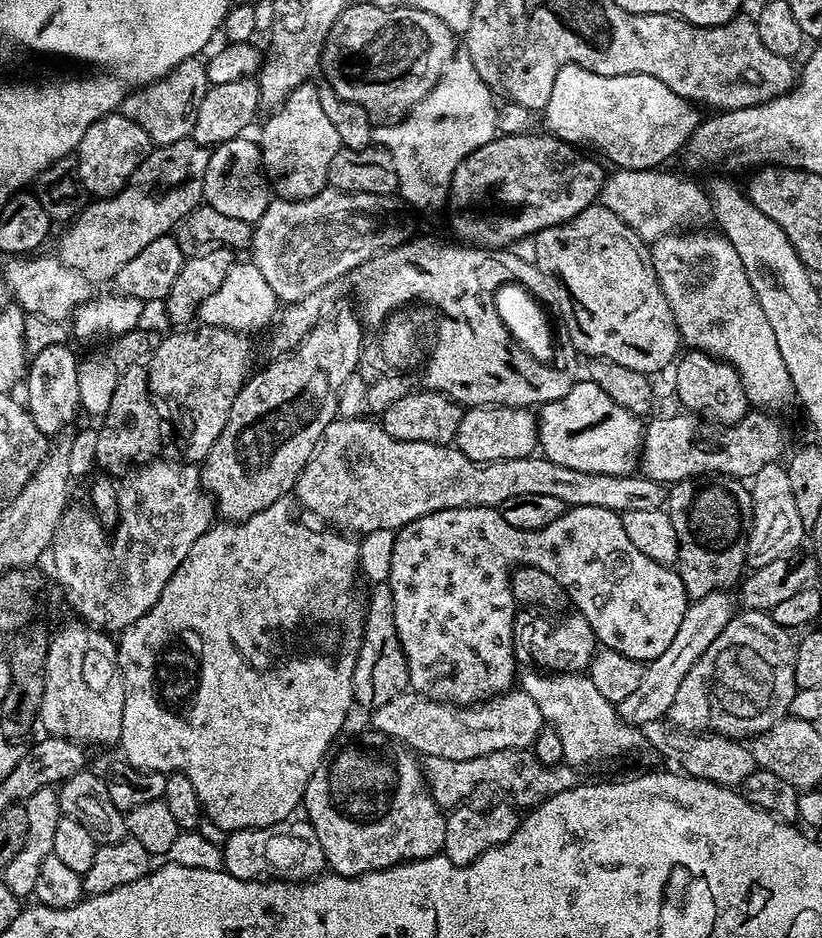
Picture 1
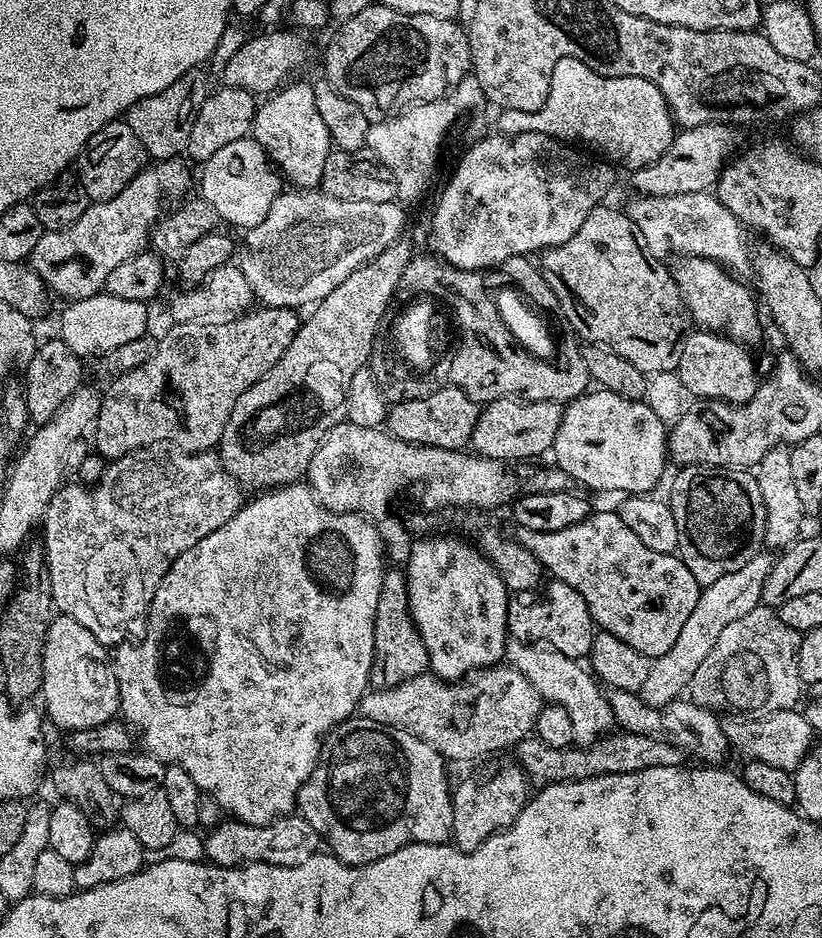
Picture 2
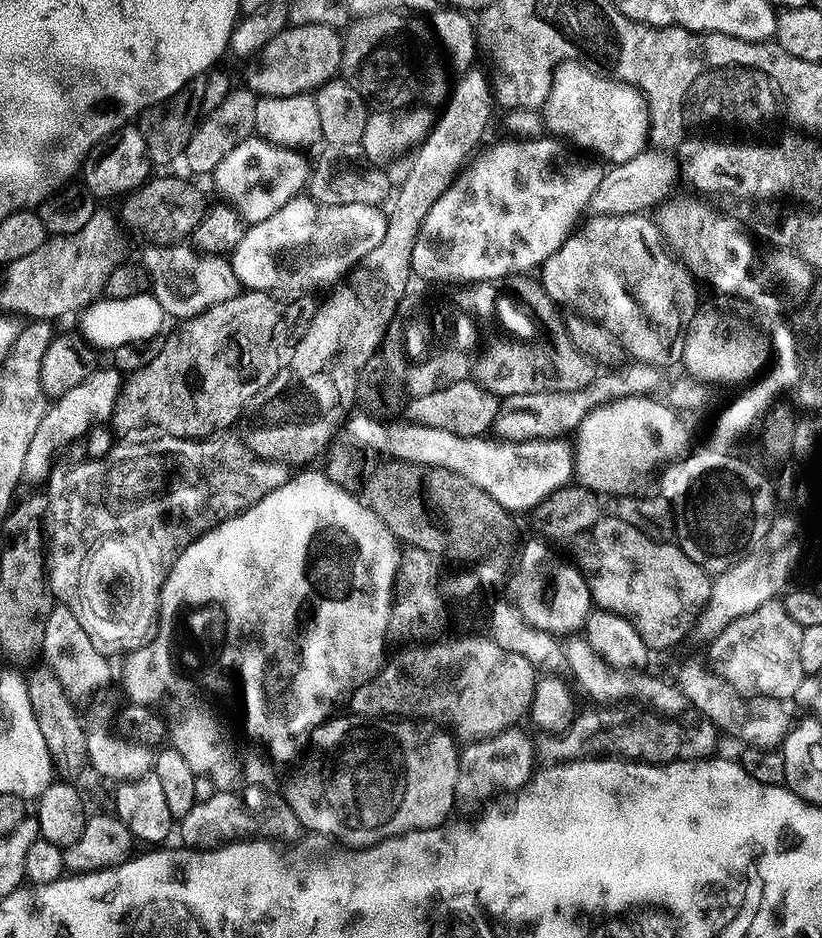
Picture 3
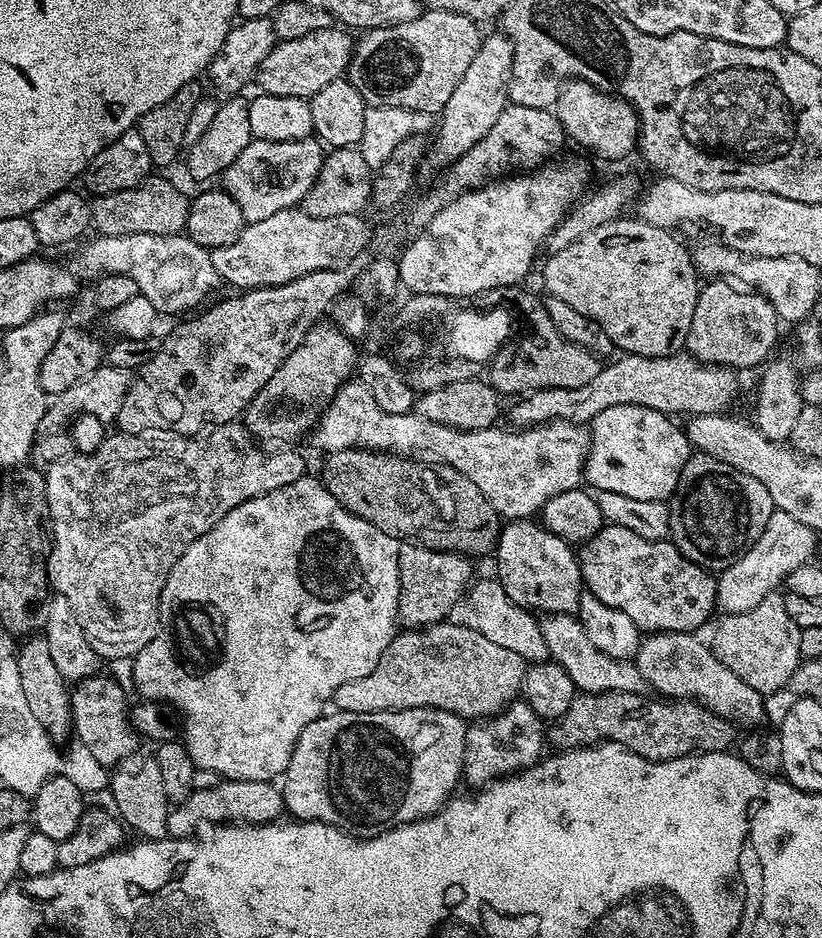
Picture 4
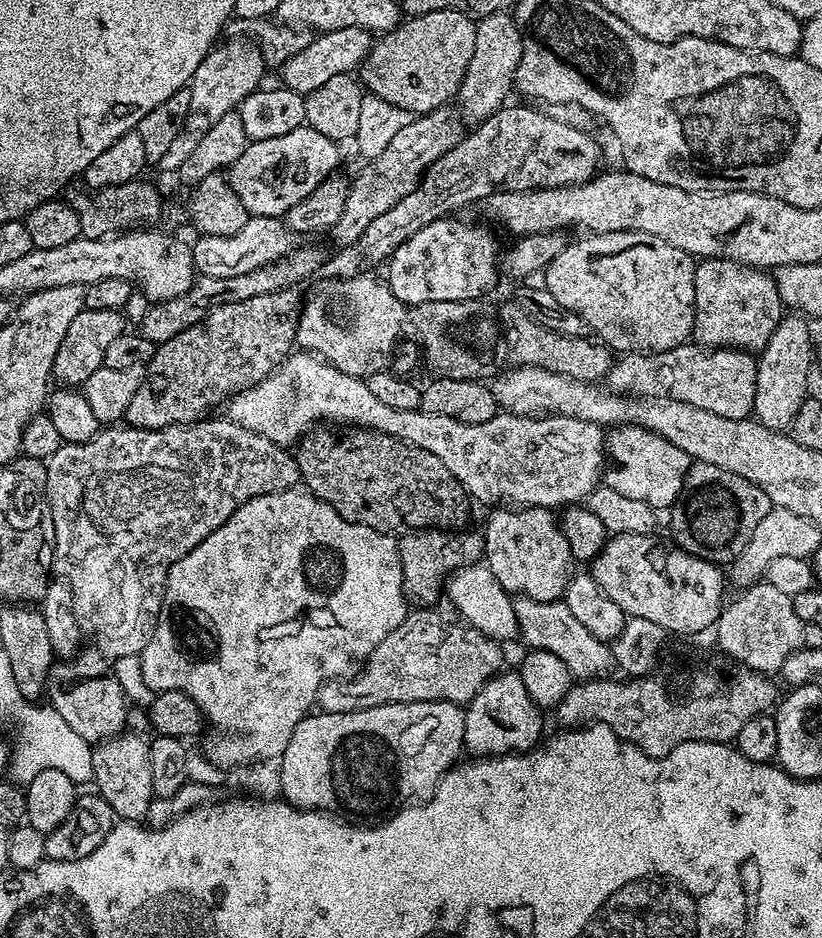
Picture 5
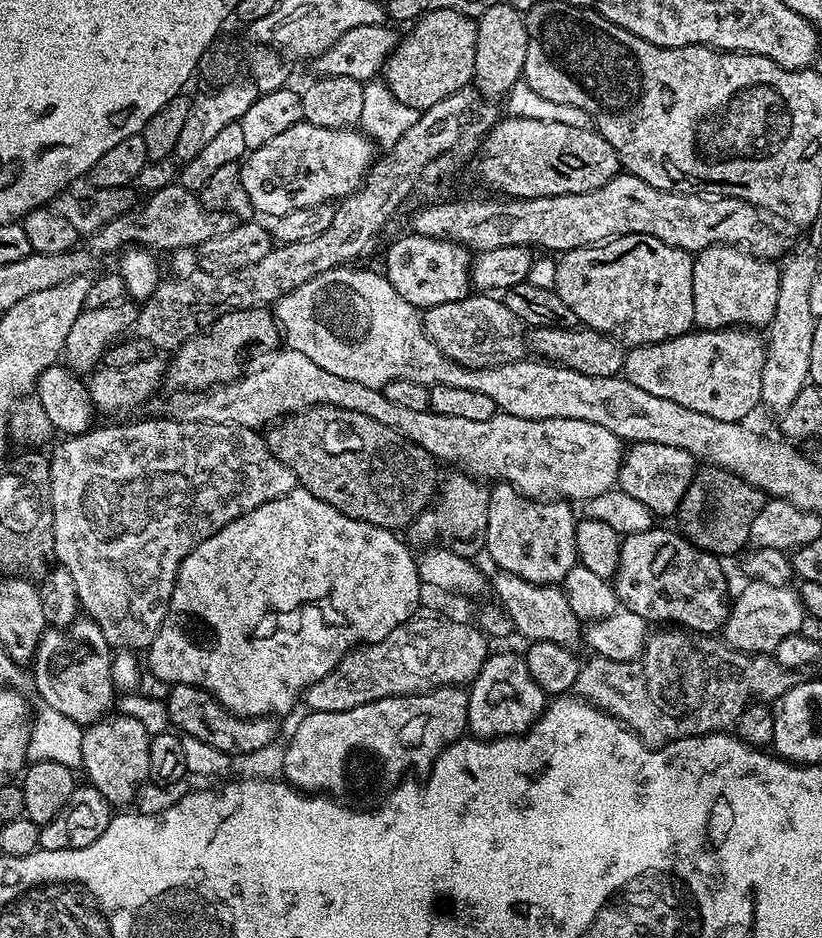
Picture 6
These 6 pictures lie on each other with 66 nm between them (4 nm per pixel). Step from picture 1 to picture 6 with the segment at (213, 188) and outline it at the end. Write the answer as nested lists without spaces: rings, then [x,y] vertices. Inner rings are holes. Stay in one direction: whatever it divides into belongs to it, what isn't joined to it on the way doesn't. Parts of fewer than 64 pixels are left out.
[[[301,122],[290,126],[290,130],[282,130],[282,134],[270,138],[270,142],[251,149],[240,164],[240,181],[253,209],[257,213],[265,212],[268,218],[275,218],[290,214],[290,210],[302,210],[302,206],[336,202],[355,192],[374,163],[372,148],[373,141],[356,128],[327,128]]]

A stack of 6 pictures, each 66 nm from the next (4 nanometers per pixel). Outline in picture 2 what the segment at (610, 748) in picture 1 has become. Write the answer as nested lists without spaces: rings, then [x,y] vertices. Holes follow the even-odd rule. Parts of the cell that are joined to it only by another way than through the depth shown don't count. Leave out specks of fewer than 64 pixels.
[[[515,638],[509,639],[506,660],[511,667],[522,673],[526,682],[534,686],[534,690],[538,690],[541,701],[557,704],[566,710],[570,716],[572,738],[577,745],[592,744],[613,731],[614,721],[607,697],[595,675],[585,665],[584,669],[580,660],[566,658],[566,654],[558,654],[554,649],[539,643]]]

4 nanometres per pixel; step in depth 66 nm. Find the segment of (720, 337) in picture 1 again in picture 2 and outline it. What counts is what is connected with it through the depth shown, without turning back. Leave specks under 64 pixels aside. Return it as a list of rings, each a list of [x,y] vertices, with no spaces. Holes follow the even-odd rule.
[[[685,256],[679,262],[681,264],[674,268],[674,275],[689,317],[695,323],[697,320],[701,329],[718,332],[732,340],[739,340],[745,346],[752,346],[760,336],[760,312],[756,309],[758,300],[754,292],[752,297],[751,290],[742,281],[735,280],[732,277],[735,275],[717,261]]]

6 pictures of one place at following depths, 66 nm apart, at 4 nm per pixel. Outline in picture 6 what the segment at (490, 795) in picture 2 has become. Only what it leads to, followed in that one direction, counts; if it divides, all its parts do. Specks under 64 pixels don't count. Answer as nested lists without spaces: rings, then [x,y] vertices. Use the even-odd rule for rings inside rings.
[[[493,651],[482,670],[473,678],[468,688],[468,727],[473,737],[482,740],[494,740],[502,736],[523,736],[536,724],[546,707],[546,694],[534,678],[530,678],[530,670],[526,670],[523,655],[512,652]]]

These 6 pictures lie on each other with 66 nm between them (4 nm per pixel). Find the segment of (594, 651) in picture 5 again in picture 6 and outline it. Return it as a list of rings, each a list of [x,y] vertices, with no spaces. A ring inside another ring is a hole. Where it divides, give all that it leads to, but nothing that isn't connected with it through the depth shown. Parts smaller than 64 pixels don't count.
[[[497,571],[496,577],[491,577],[490,588],[496,591],[499,607],[503,609],[505,615],[512,620],[512,627],[517,633],[519,631],[525,636],[525,641],[531,642],[541,640],[542,642],[558,642],[562,646],[575,649],[576,643],[580,644],[582,640],[582,622],[574,614],[574,610],[570,610],[570,602],[566,602],[564,597],[564,589],[560,586],[550,584],[535,584],[528,582],[526,578],[518,578],[518,574],[510,574],[509,572]]]

